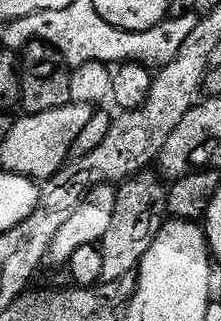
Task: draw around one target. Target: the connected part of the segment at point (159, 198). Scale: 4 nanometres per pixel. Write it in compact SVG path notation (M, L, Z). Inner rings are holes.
M153 171L138 173L136 177L124 182L117 189L115 215L111 215L111 224L107 226L107 235L103 235L103 239L99 242L103 255L101 281L123 279L123 275L133 273L141 264L143 255L147 255L147 247L151 247L155 235L167 220L168 194L166 182Z

